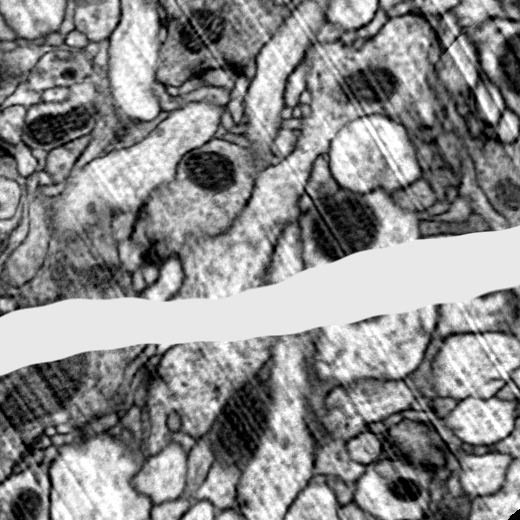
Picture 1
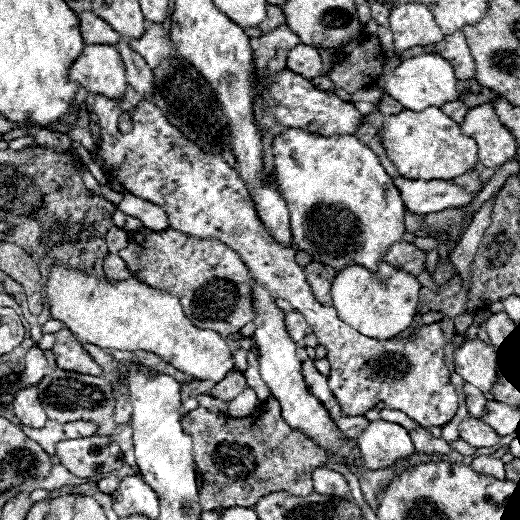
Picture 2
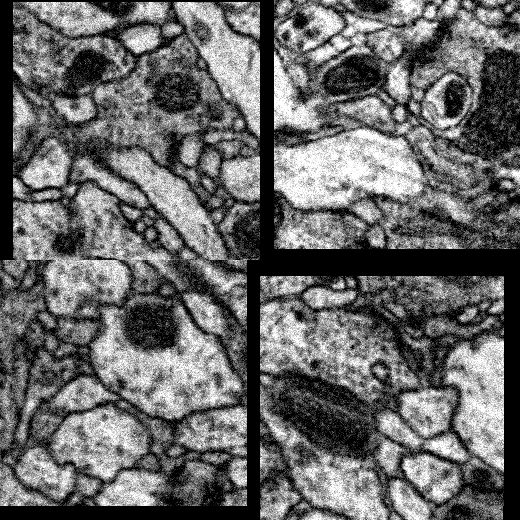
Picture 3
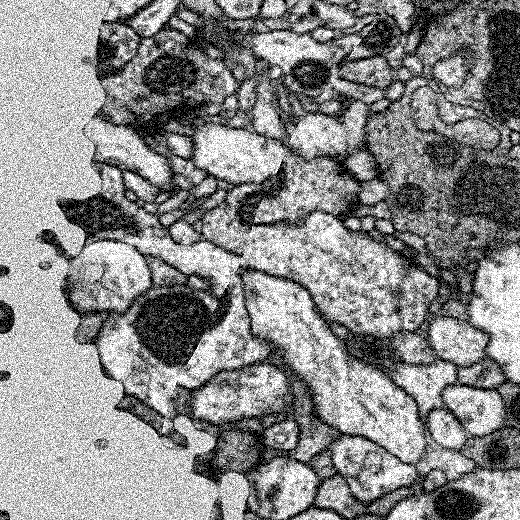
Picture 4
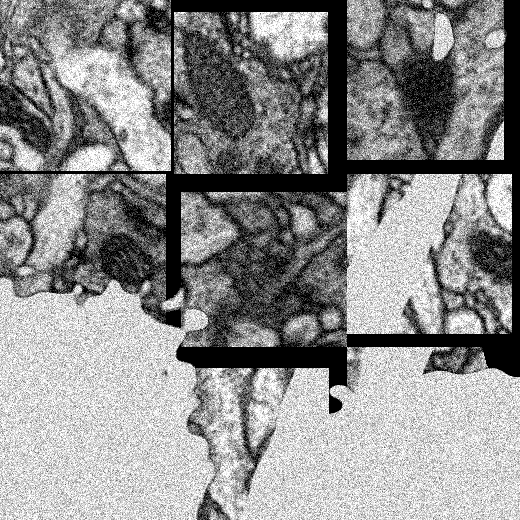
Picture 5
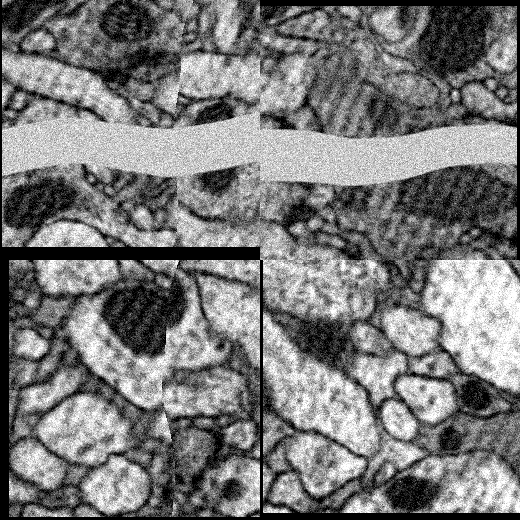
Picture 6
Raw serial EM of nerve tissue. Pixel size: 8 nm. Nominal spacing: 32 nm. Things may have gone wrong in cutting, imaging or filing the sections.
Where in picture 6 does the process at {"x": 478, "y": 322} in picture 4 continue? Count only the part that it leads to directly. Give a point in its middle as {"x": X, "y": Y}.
{"x": 491, "y": 325}

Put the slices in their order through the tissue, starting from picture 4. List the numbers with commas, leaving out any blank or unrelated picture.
4, 6, 5, 1, 2, 3

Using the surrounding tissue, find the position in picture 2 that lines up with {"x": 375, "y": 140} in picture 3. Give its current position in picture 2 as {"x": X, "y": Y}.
{"x": 77, "y": 325}

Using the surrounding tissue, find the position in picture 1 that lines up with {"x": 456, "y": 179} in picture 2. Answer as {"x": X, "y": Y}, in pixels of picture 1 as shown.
{"x": 494, "y": 329}

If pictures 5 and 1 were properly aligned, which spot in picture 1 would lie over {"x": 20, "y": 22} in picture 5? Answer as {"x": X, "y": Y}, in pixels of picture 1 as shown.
{"x": 39, "y": 205}

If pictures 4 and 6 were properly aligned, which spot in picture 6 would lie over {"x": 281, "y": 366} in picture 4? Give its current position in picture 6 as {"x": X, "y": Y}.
{"x": 237, "y": 366}

